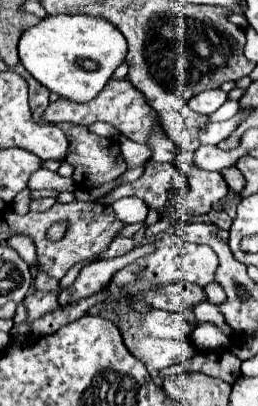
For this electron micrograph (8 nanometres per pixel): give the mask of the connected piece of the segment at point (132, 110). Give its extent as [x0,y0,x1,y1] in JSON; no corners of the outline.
[42,78,158,144]

